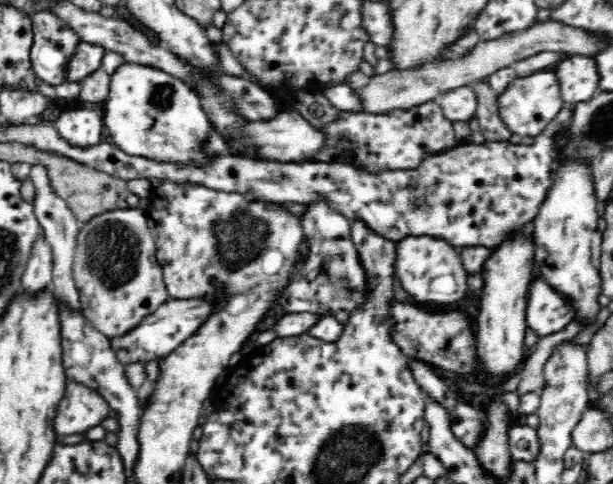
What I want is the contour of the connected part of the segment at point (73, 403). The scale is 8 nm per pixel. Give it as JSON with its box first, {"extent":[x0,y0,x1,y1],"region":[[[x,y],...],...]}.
{"extent":[55,381,111,437],"region":[[[68,381],[58,405],[55,430],[59,437],[82,434],[103,423],[111,406],[101,392],[79,382]]]}

